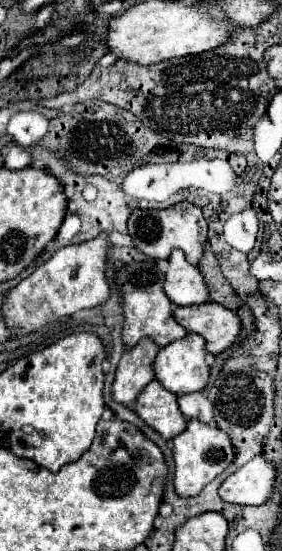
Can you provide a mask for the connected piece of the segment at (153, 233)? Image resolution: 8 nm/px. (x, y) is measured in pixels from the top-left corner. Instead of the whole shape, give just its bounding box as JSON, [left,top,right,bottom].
[129,202,207,264]

